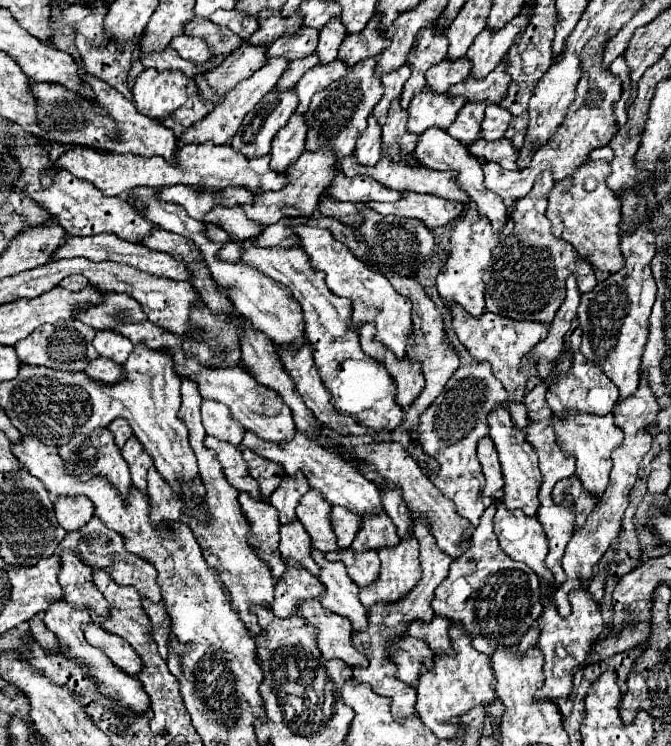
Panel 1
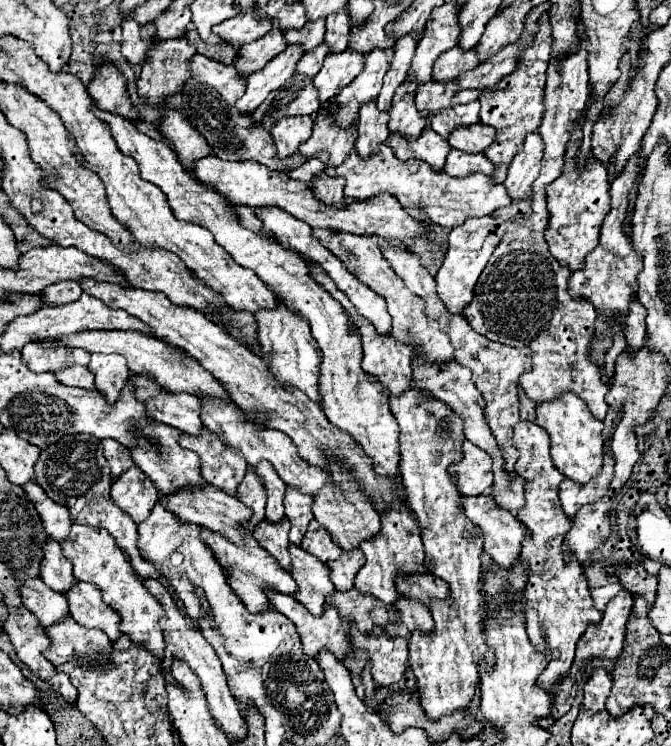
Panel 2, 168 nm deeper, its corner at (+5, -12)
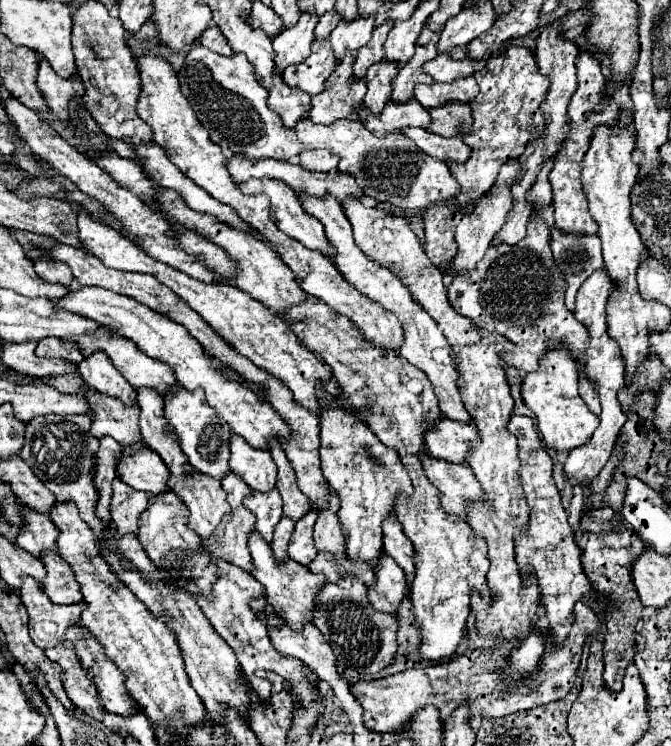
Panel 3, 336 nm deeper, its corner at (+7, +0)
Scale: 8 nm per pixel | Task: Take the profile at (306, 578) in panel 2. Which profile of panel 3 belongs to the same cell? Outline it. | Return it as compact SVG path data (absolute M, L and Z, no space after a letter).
M282 516L282 520L278 522L276 530L274 530L274 540L272 540L272 552L276 562L286 562L288 560L288 544L290 544L290 536L292 536L292 528L294 522L288 516Z

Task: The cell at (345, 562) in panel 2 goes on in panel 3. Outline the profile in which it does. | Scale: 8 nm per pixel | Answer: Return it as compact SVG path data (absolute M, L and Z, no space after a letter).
M332 492L332 500L330 500L330 506L326 510L320 510L318 512L318 520L314 524L314 542L316 542L316 548L318 552L330 552L334 556L334 560L346 560L346 536L342 532L342 526L340 526L340 520L338 520L338 498Z

